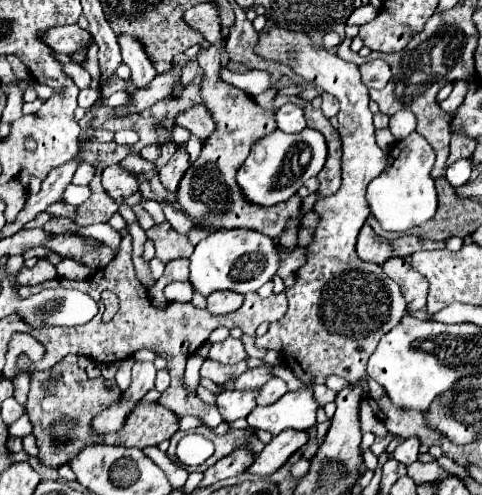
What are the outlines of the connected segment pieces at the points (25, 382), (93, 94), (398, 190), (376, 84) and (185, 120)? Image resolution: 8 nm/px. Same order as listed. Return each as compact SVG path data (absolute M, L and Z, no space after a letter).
M20 373L16 379L14 379L14 397L20 405L26 405L26 395L28 395L28 389L30 389L30 377L26 373Z
M91 87L83 89L80 91L77 98L78 106L88 109L99 99L100 95L97 89Z
M410 133L404 141L398 141L392 147L392 151L388 153L386 169L376 179L370 181L366 193L370 213L384 231L404 233L434 217L438 199L434 191L434 179L430 175L432 165L434 165L434 151L426 143L426 139L422 139L418 133Z
M376 59L376 61L368 61L360 67L362 73L362 83L368 89L382 89L386 87L386 83L390 81L390 67L386 61Z
M196 105L196 107L180 113L178 115L178 125L186 127L200 141L206 141L216 131L216 123L214 123L210 111L202 105Z

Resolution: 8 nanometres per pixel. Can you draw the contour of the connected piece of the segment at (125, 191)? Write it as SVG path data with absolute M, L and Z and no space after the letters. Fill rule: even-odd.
M108 165L102 173L102 187L112 197L130 197L138 191L138 179L120 165Z

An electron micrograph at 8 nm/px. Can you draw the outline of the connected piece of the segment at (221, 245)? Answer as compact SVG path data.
M220 229L202 239L190 257L190 277L194 291L204 297L214 291L234 291L250 293L258 291L266 281L270 281L278 269L280 257L276 245L270 237L252 229Z

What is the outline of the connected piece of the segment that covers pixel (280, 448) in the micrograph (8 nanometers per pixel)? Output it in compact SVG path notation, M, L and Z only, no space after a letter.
M282 431L276 435L262 453L254 459L254 463L248 467L248 473L268 477L274 471L278 471L294 453L308 441L306 431Z

